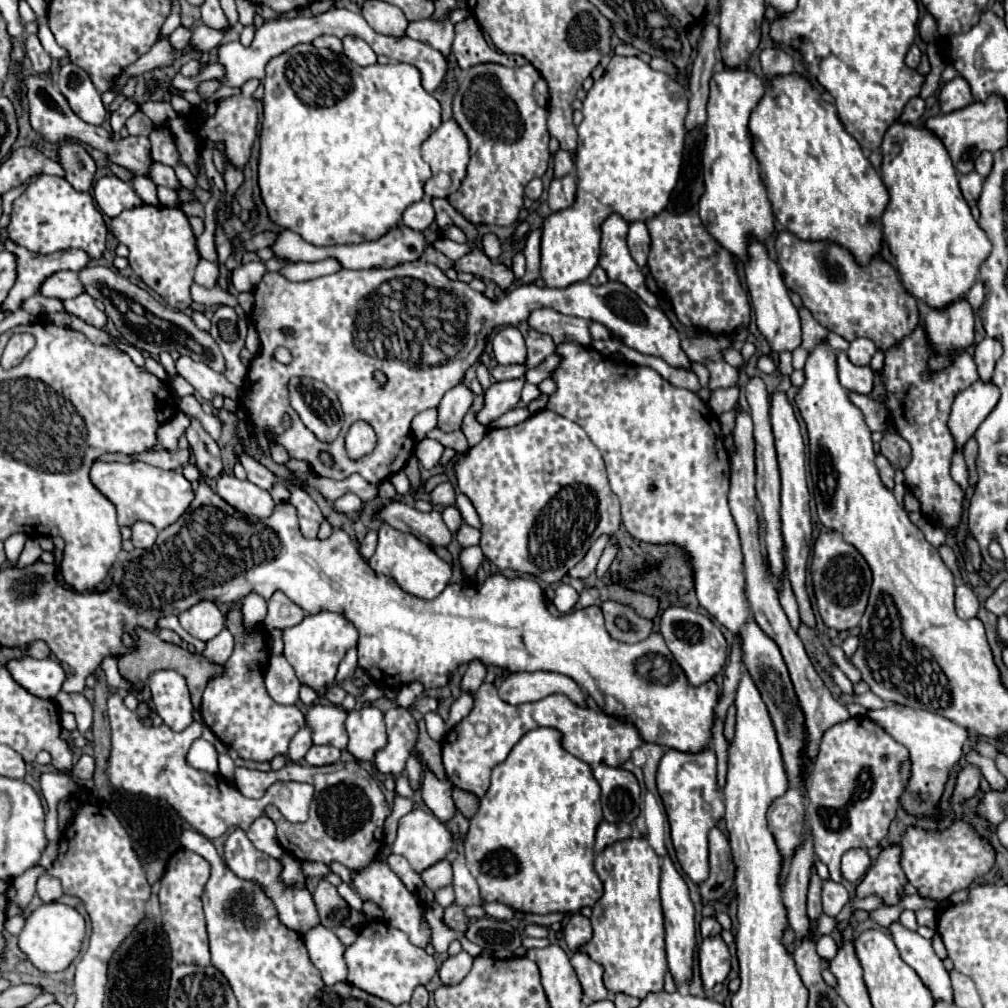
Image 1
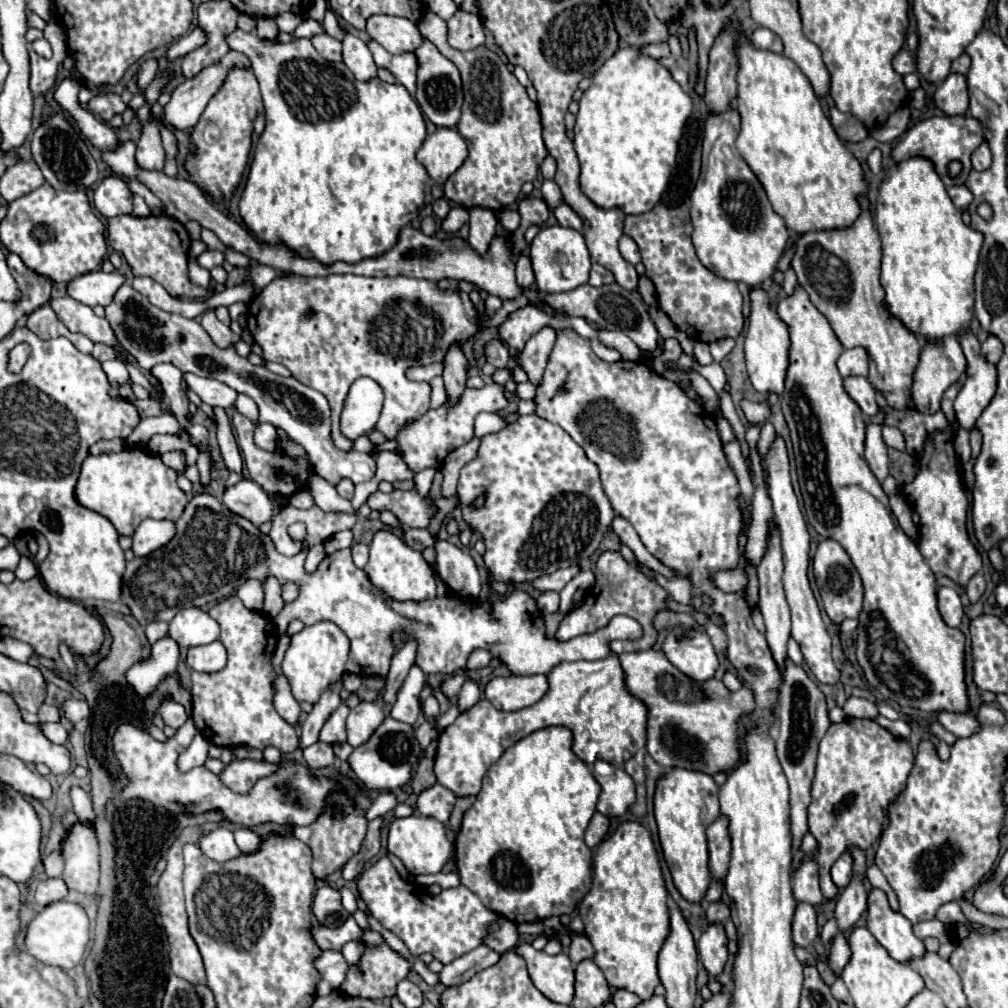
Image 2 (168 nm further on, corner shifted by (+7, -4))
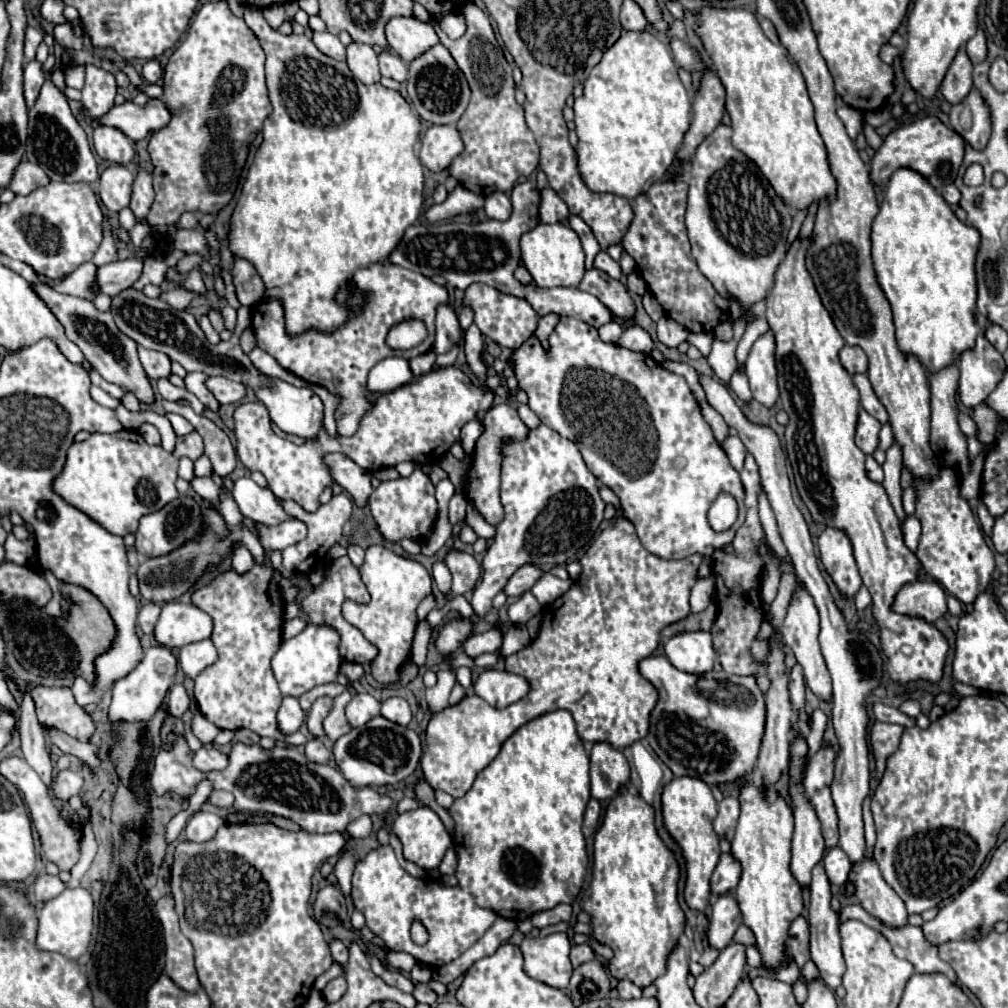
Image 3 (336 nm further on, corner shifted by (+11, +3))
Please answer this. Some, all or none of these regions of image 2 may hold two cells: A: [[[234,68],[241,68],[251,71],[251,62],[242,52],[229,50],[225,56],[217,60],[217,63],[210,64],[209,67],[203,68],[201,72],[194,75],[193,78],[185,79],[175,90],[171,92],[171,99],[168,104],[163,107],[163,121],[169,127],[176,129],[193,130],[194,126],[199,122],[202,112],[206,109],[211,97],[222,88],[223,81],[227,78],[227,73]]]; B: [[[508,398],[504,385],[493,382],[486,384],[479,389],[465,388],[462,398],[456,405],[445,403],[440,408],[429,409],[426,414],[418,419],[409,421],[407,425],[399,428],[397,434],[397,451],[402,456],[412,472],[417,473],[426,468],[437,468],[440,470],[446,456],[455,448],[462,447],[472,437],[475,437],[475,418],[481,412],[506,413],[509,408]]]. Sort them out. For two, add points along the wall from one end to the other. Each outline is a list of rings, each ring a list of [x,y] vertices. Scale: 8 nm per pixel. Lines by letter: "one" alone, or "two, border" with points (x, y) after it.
A: one
B: one

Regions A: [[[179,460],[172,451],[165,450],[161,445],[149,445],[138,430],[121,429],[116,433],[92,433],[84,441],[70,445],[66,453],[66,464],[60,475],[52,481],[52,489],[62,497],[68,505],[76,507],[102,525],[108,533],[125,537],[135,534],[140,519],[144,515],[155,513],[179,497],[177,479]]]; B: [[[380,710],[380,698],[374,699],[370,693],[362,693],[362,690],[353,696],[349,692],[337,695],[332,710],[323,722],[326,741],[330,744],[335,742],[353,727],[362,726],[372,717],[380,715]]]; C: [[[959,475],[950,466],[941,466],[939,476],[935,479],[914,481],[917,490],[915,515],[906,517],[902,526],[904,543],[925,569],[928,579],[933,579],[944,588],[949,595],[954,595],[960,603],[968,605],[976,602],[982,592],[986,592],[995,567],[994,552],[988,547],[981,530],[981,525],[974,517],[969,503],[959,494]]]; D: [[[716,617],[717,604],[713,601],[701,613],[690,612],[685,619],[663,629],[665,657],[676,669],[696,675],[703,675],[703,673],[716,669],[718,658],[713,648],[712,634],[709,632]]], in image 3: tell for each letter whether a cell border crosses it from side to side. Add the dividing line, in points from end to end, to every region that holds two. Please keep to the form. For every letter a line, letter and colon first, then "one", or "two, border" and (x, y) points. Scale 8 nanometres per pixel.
A: one
B: two, border (353, 696), (344, 709), (346, 719), (352, 727)
C: two, border (913, 515), (920, 524), (916, 554)
D: two, border (708, 632), (706, 630), (680, 632), (663, 642)

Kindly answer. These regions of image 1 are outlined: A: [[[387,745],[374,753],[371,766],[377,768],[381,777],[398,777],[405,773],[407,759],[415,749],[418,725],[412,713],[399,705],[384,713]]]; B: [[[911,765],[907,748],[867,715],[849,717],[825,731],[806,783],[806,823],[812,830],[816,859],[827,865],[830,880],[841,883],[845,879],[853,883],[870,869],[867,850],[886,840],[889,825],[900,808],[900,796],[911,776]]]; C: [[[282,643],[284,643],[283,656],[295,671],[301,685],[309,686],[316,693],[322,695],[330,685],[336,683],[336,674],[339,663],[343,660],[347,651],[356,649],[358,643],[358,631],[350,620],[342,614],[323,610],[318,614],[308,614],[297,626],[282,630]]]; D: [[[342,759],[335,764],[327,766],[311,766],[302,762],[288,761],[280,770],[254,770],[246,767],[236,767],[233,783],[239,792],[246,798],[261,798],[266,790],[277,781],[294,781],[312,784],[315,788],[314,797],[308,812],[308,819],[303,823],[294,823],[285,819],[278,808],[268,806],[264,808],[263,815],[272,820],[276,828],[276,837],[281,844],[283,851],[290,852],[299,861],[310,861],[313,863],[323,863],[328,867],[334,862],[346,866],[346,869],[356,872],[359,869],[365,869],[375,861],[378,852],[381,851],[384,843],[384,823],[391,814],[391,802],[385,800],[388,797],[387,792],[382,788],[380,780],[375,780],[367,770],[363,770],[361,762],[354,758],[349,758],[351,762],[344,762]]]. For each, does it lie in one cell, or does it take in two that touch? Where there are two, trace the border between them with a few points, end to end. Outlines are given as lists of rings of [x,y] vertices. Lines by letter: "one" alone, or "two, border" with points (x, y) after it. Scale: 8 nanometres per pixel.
A: one
B: two, border (866, 851), (860, 847), (852, 847), (841, 857), (839, 866), (844, 878)
C: one
D: one

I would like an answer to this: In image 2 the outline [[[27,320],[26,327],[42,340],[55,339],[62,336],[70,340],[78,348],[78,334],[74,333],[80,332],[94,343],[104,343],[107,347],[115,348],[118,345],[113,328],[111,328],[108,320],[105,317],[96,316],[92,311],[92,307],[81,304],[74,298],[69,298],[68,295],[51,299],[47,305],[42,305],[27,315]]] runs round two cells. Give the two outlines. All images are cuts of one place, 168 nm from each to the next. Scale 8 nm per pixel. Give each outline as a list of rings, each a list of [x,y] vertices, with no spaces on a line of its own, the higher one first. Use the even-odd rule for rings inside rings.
[[[68,295],[53,298],[48,304],[55,310],[57,317],[70,332],[80,332],[94,343],[117,347],[118,341],[110,323],[105,317],[96,316],[92,307],[81,304],[74,298],[69,298]]]
[[[49,304],[42,305],[40,308],[33,310],[27,315],[26,327],[31,332],[37,334],[42,340],[55,339],[59,336],[70,340],[78,348],[78,334],[70,332],[66,326],[57,317],[55,310]]]

